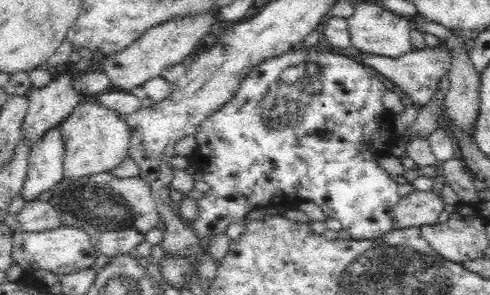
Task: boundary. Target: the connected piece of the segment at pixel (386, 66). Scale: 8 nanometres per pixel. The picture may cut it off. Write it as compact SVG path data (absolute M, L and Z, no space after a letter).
M438 45L437 47L426 47L422 50L412 50L407 52L405 55L399 56L398 58L390 58L390 57L383 57L378 55L356 55L350 57L354 57L354 59L363 65L369 67L373 72L375 72L379 77L381 77L387 84L394 89L396 89L399 93L406 93L410 98L418 105L424 105L430 100L432 100L434 94L436 94L436 88L438 88L438 84L440 79L449 72L451 69L451 54L450 51L447 49L447 46Z

